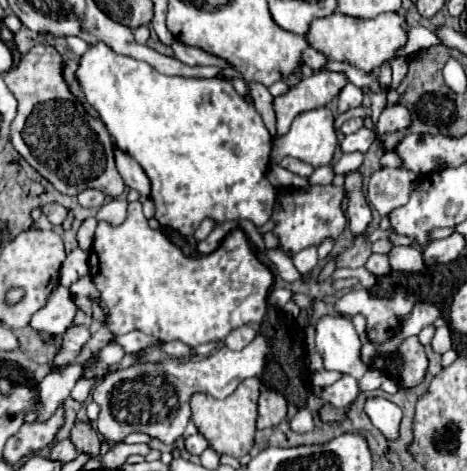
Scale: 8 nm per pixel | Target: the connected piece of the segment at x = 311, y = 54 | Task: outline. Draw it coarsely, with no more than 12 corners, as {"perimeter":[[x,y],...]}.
{"perimeter":[[304,50],[302,60],[312,70],[322,70],[328,64],[322,52]]}

